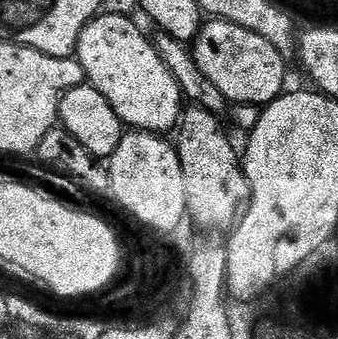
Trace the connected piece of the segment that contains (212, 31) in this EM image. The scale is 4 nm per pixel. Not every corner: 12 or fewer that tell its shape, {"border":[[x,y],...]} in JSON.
{"border":[[231,21],[192,42],[227,102],[265,107],[287,88],[287,58]]}

